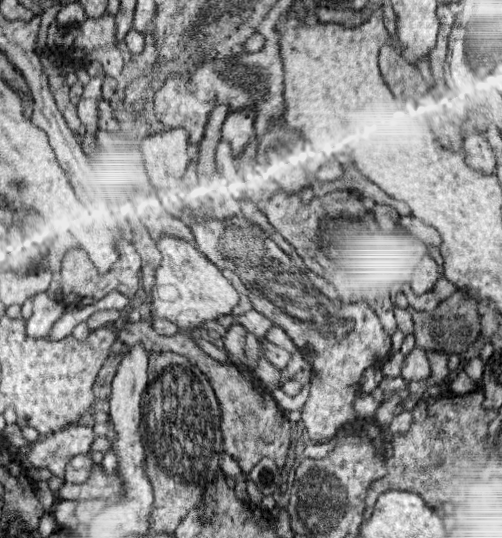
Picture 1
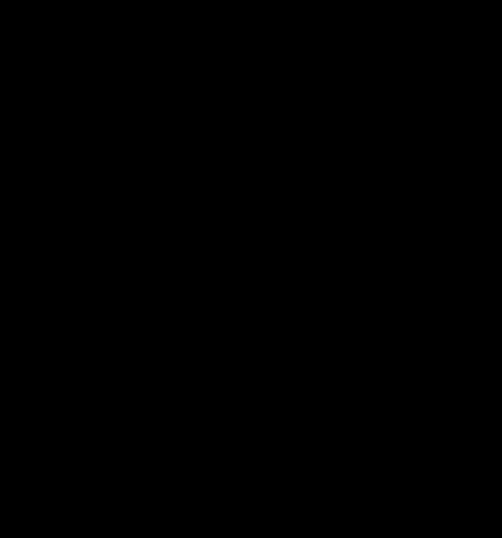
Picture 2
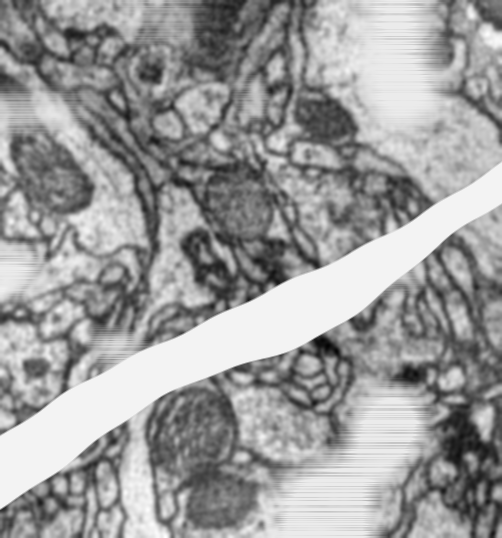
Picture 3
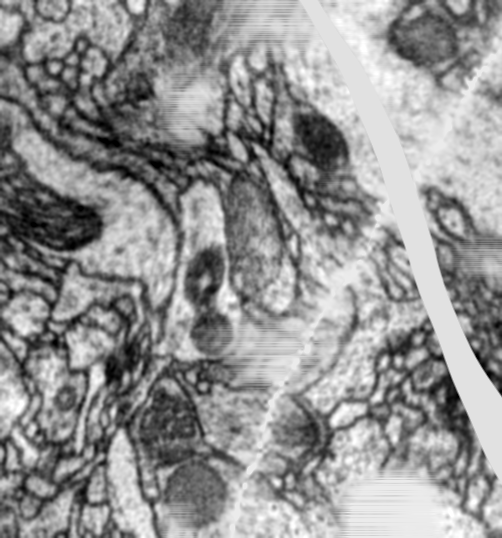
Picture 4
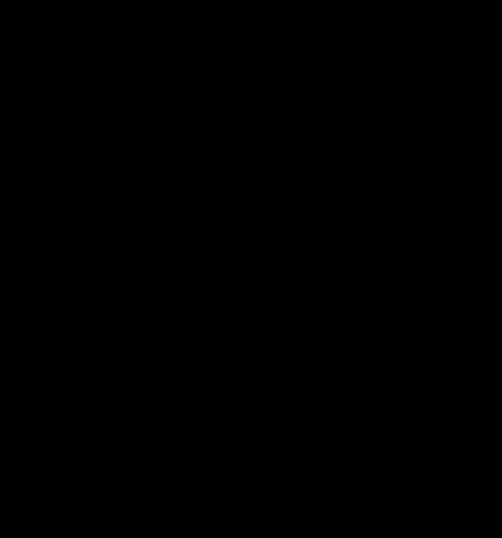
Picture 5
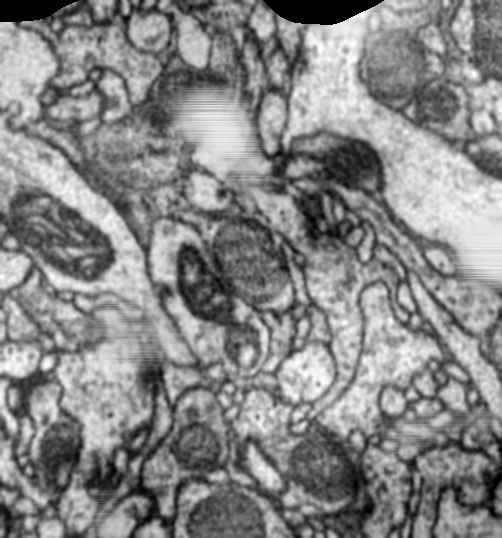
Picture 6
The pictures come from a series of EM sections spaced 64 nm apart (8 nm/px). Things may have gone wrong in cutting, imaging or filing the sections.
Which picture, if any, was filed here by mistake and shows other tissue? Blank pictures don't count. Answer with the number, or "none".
none

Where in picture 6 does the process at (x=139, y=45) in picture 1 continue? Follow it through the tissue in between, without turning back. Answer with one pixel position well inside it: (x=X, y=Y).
(x=150, y=31)

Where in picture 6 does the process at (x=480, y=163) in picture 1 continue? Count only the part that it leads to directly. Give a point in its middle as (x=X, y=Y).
(x=482, y=123)

